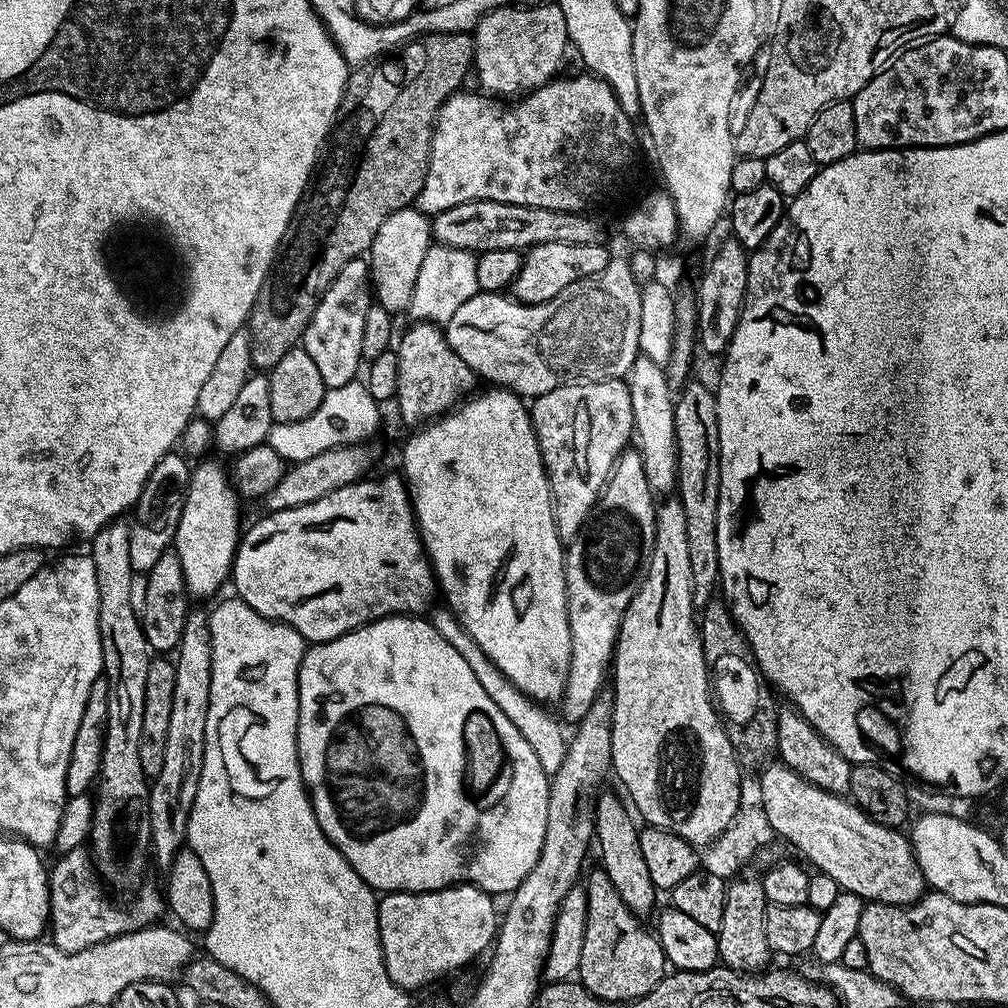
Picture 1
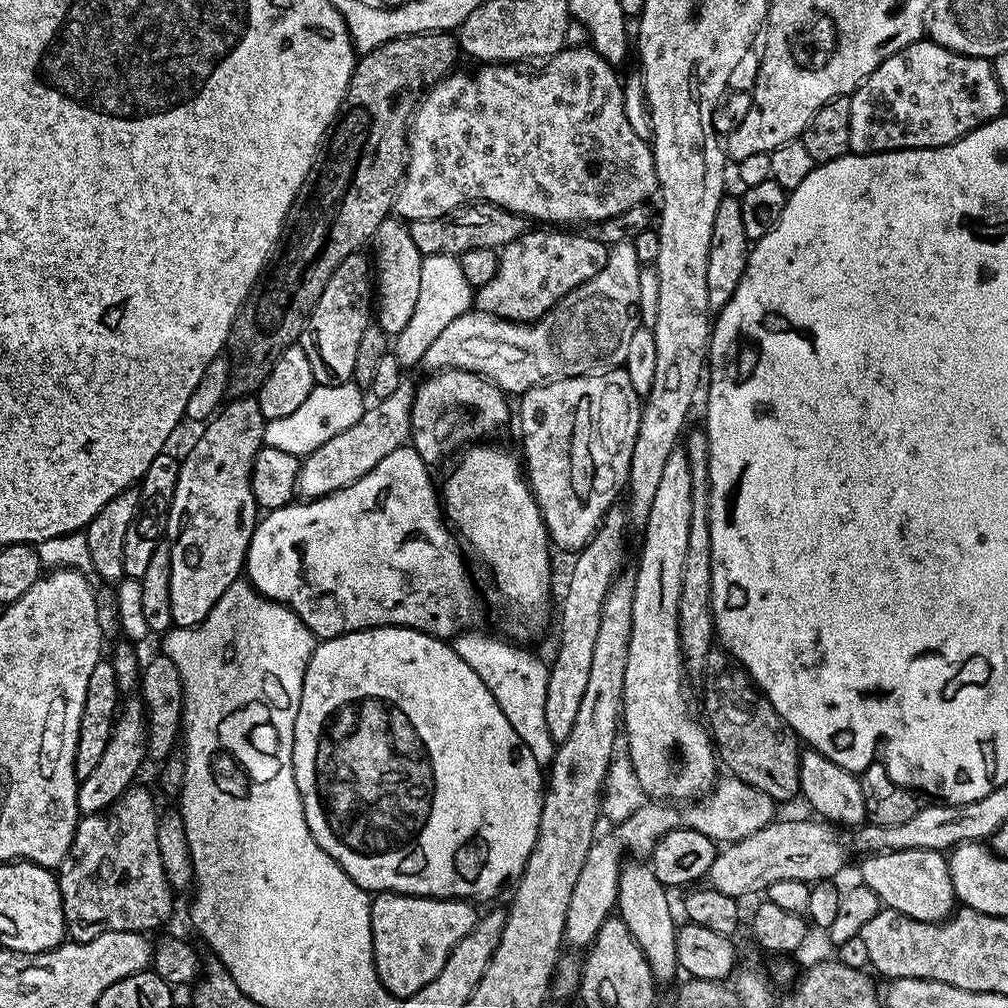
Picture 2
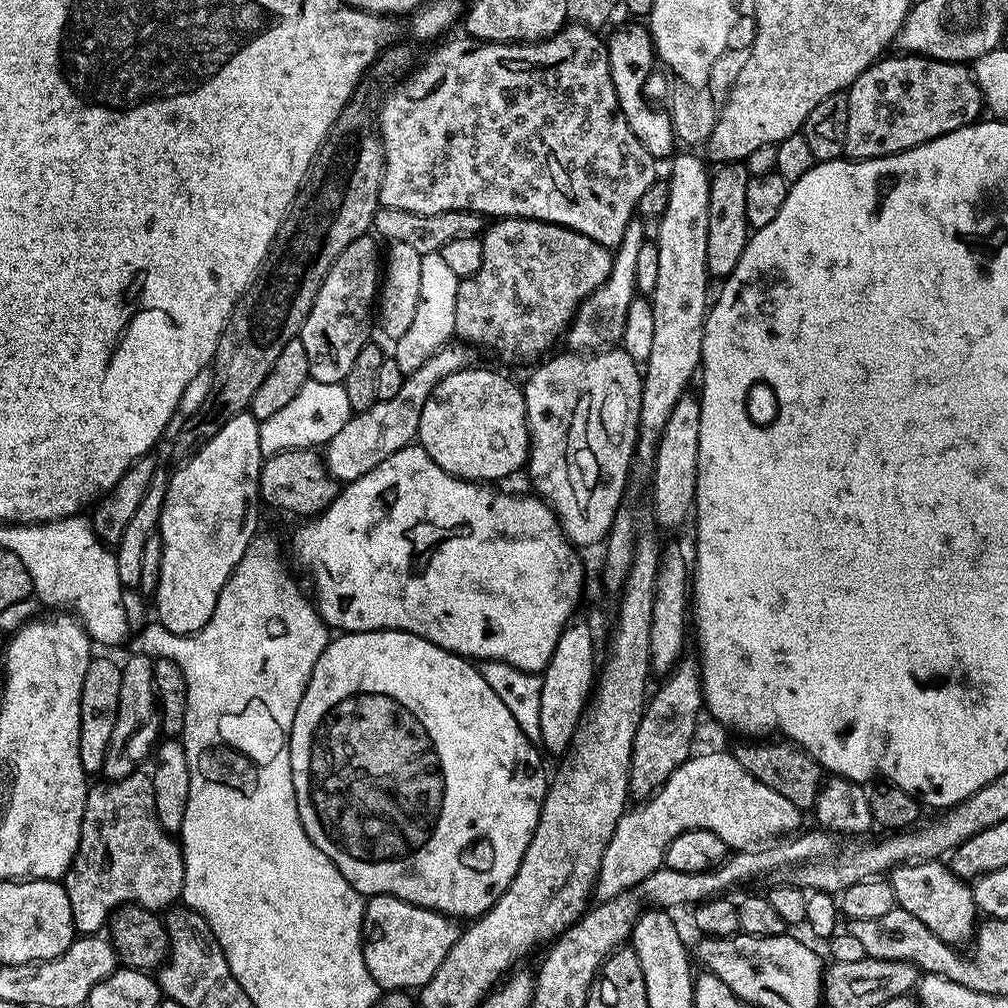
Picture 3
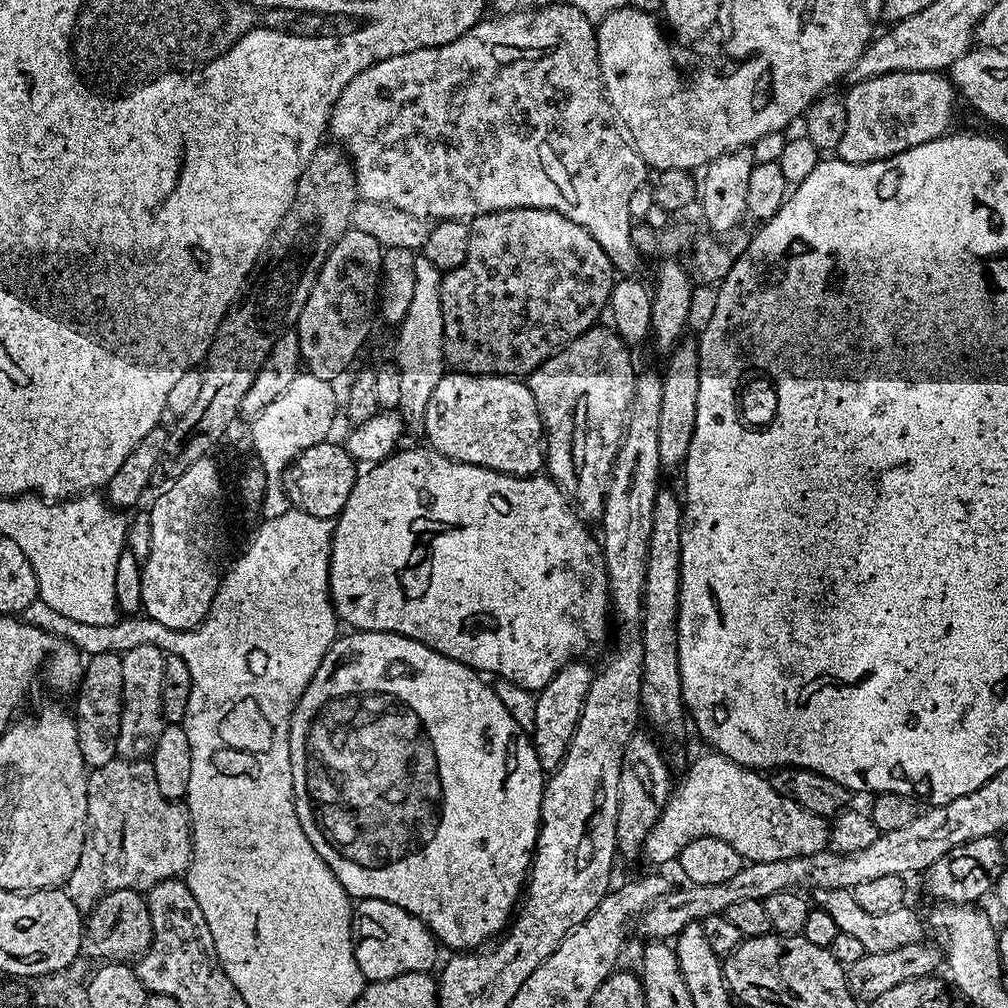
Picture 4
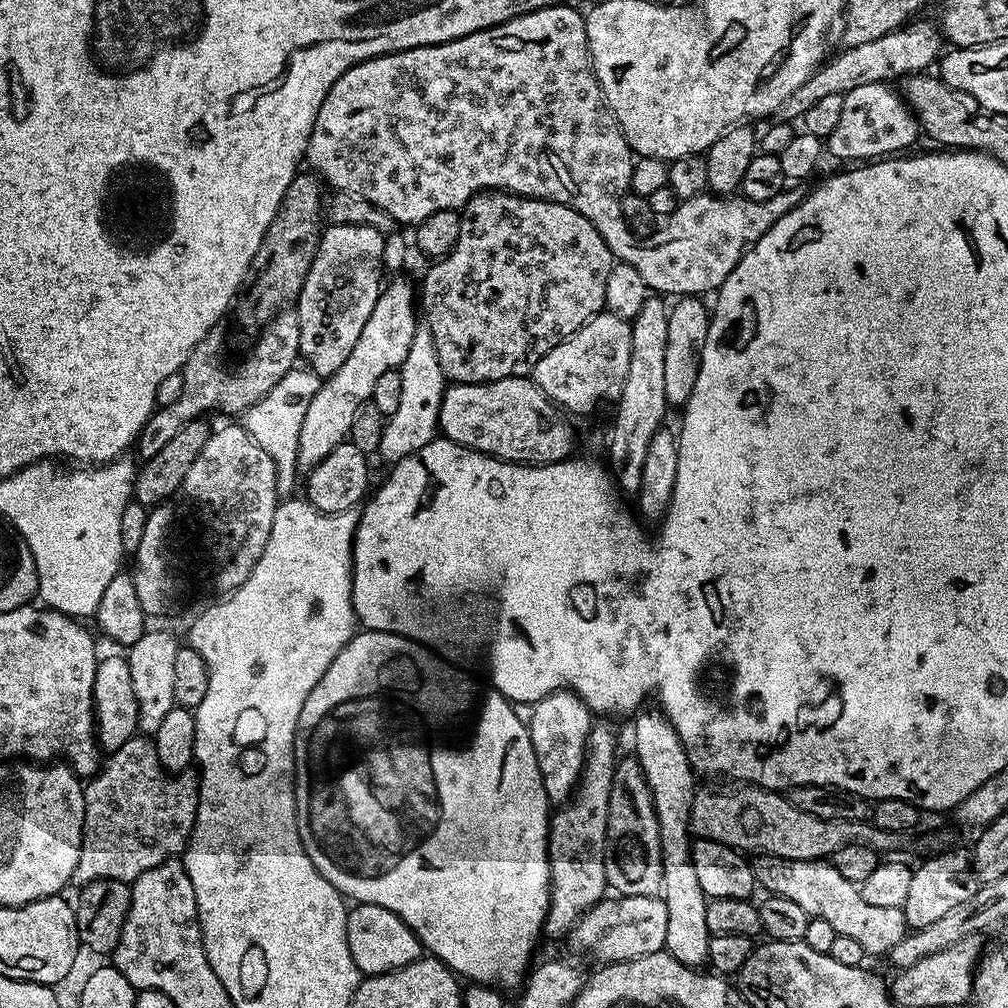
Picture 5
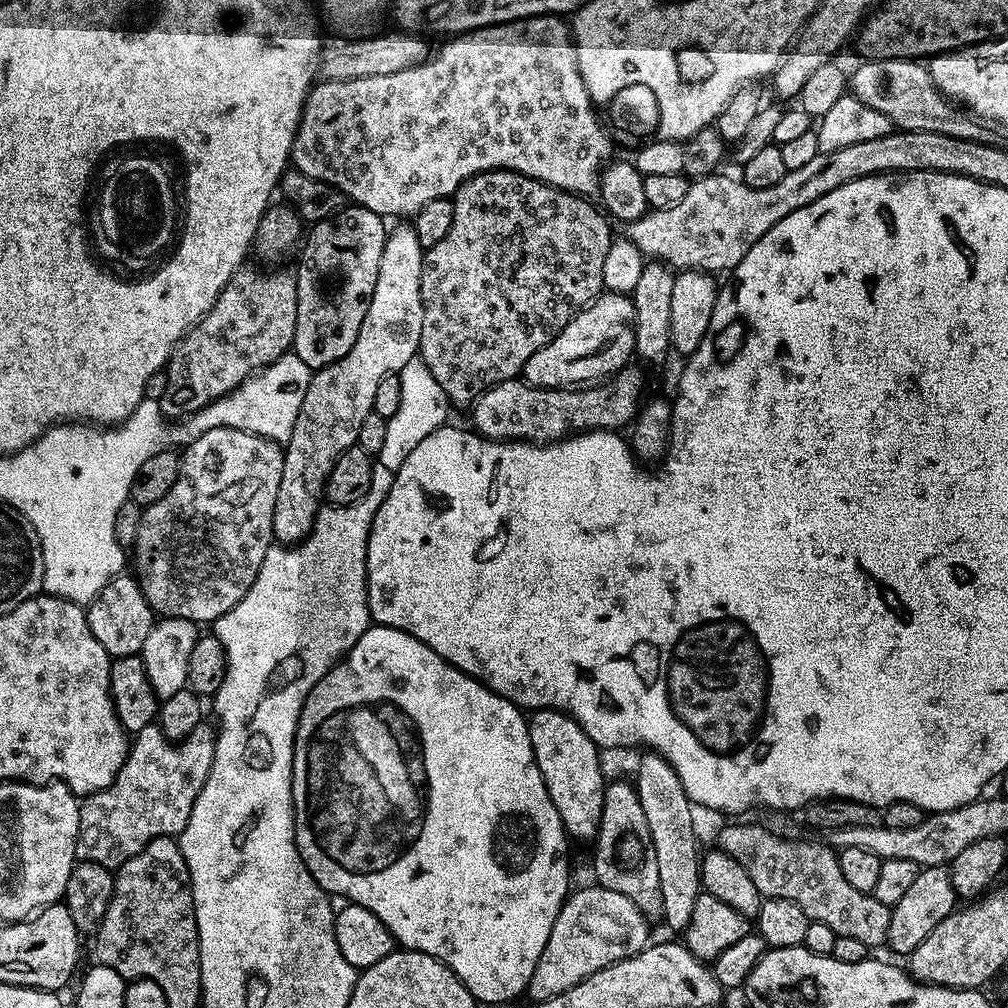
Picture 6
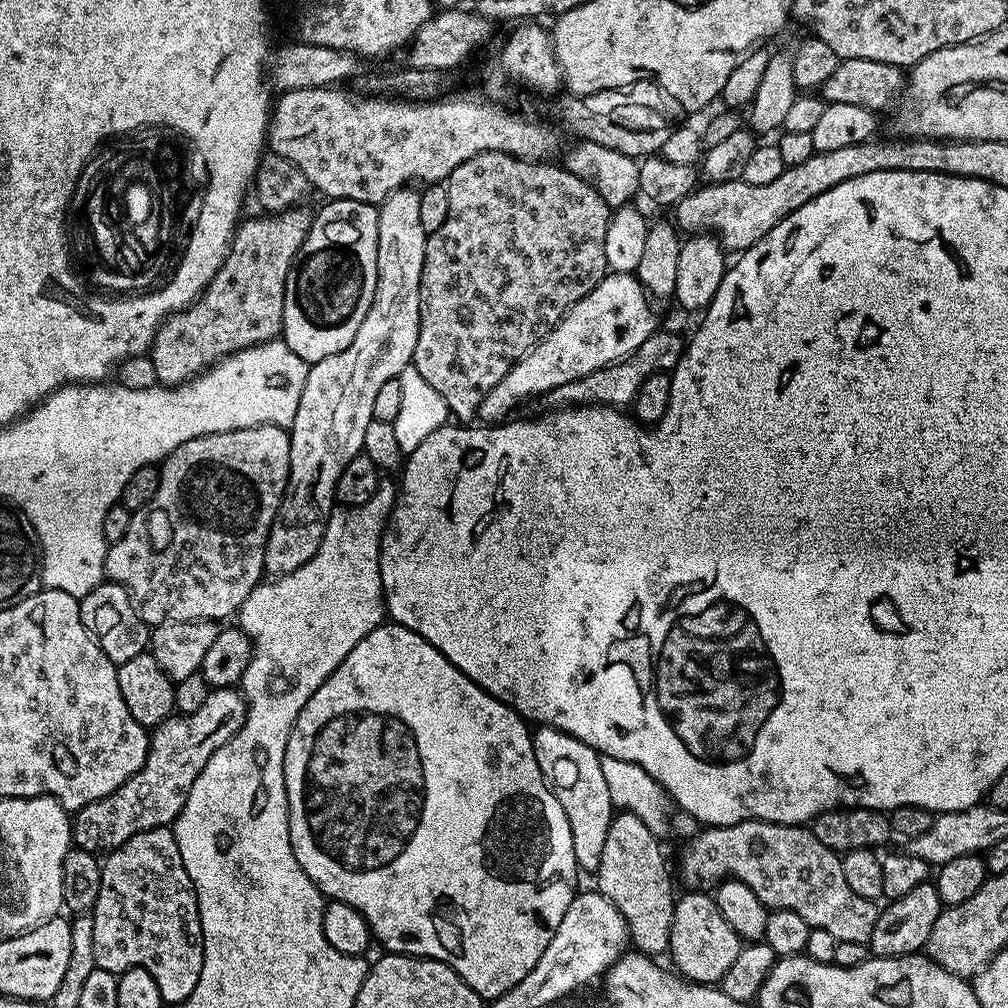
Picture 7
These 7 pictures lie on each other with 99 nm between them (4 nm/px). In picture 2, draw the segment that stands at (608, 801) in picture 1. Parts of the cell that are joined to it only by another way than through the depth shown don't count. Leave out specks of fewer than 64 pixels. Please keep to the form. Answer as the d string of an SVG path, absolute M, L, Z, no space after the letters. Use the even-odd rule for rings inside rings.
M632 858L629 861L629 864L627 861L620 865L615 911L619 920L626 922L626 930L630 930L642 954L646 954L646 962L650 962L650 970L657 985L664 986L678 976L678 920L672 917L672 904L668 901L669 889L665 888L662 882L658 882L658 878L654 878L651 863L640 858Z

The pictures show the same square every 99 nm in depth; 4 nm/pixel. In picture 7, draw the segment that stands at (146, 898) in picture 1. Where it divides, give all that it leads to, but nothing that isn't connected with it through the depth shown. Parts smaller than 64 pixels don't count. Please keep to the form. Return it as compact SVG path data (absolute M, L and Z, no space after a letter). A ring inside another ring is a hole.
M235 687L213 688L198 710L173 714L156 725L150 736L146 762L118 790L98 798L75 813L72 839L75 847L107 854L142 830L167 828L176 823L194 778L206 762L248 721L249 701Z

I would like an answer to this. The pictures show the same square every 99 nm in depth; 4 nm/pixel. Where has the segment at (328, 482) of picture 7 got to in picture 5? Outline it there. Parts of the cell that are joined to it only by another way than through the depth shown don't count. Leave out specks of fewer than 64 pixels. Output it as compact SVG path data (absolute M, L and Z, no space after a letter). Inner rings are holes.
M396 280L380 293L378 302L374 302L374 311L366 318L366 326L362 326L362 334L358 334L358 342L354 342L354 350L350 350L346 362L334 370L332 376L321 383L318 394L306 410L306 418L302 418L302 434L298 434L298 458L296 467L310 470L334 450L334 446L348 440L348 431L354 422L354 414L363 404L369 403L374 394L374 386L378 377L386 374L386 370L397 370L410 351L410 344L418 327L418 296L404 280Z

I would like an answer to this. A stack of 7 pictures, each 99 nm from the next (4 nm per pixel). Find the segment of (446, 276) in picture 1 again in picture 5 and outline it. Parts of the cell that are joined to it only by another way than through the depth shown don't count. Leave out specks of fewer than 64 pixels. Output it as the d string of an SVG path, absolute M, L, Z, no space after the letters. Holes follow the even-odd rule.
M419 325L410 344L410 351L398 369L402 378L401 403L395 414L385 423L382 441L379 443L378 456L393 464L408 457L422 446L428 445L438 432L441 399L444 397L446 381L438 365L434 350L433 336L427 325Z

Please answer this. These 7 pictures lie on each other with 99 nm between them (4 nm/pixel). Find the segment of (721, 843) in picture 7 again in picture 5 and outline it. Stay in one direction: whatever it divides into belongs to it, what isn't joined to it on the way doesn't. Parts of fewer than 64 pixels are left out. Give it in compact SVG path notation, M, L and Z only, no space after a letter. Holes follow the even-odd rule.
M757 855L751 861L756 883L765 893L790 898L797 906L806 910L809 918L822 918L834 926L836 935L854 938L869 957L887 957L898 946L910 929L903 908L898 906L870 906L862 898L860 885L842 878L828 860L787 860L777 856Z

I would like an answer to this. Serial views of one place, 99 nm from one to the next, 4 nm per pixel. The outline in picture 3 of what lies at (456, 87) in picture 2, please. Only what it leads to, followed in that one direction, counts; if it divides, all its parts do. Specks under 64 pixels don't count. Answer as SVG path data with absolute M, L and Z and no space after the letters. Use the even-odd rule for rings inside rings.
M568 22L565 23L564 27L558 29L553 36L547 36L545 40L533 40L531 42L521 42L519 44L485 44L482 40L463 38L464 40L452 40L449 44L441 43L439 46L436 46L441 46L441 48L434 49L421 64L419 61L403 79L391 85L393 88L385 94L384 101L380 104L380 112L378 108L378 135L380 137L380 147L384 149L384 177L382 178L382 186L380 187L379 207L393 208L394 210L410 210L410 214L479 212L480 215L485 218L517 216L518 218L526 218L527 220L541 220L547 224L561 224L563 228L569 228L575 232L586 234L586 238L594 238L594 242L598 242L603 248L615 250L622 242L622 234L626 234L626 226L637 215L642 194L646 194L646 190L650 190L650 186L658 178L658 172L656 172L658 160L657 157L651 156L646 150L646 146L642 146L642 142L638 142L638 138L630 130L630 126L622 114L622 106L618 102L618 94L614 90L614 78L610 78L608 46L602 39L602 36L600 40L600 36L601 33L599 31L587 28L581 24Z

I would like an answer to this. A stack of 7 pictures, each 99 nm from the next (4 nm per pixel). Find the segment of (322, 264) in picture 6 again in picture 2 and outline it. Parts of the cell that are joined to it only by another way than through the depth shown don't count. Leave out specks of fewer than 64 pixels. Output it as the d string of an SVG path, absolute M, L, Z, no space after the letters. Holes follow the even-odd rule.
M363 251L350 254L334 270L334 274L326 282L311 316L304 323L304 329L298 343L306 350L306 358L310 358L310 370L314 370L317 384L326 386L344 386L352 380L354 374L354 357L358 354L358 342L374 316L374 280L370 275L370 260L364 257Z

